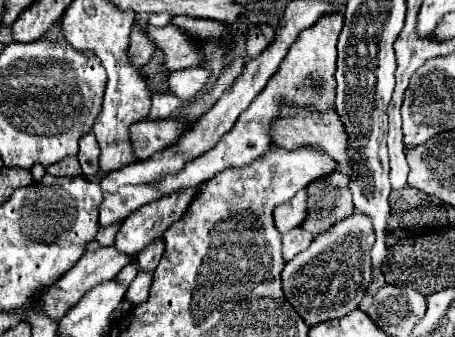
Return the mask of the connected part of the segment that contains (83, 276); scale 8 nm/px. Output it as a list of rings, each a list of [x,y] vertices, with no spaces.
[[[102,247],[96,251],[88,251],[62,279],[58,279],[58,283],[54,283],[54,287],[48,287],[38,301],[38,309],[46,315],[50,315],[52,319],[62,319],[62,315],[66,313],[66,309],[74,303],[78,303],[82,299],[84,293],[88,293],[92,287],[114,279],[122,267],[126,267],[128,263],[132,263],[136,259],[136,255],[126,255],[122,251],[118,251],[116,247]]]

